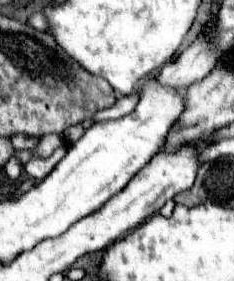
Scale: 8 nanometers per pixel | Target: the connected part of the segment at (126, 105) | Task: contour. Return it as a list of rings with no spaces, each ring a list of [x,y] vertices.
[[[128,95],[128,97],[122,97],[120,101],[116,101],[112,107],[104,109],[104,111],[96,111],[94,113],[94,121],[110,121],[110,119],[120,119],[124,115],[128,115],[132,111],[132,107],[136,105],[138,101],[138,95]]]

